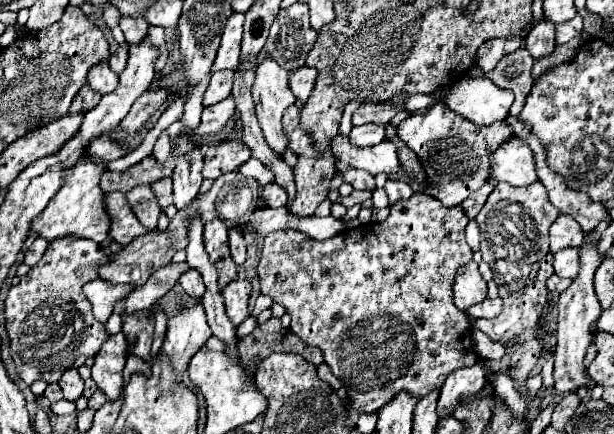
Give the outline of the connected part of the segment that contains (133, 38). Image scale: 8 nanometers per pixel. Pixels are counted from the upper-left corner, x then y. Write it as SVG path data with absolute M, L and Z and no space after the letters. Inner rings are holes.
M123 18L119 26L121 26L127 42L129 42L131 46L135 46L137 42L141 44L141 42L145 40L145 36L147 36L147 26L149 26L149 24L147 24L143 18Z

